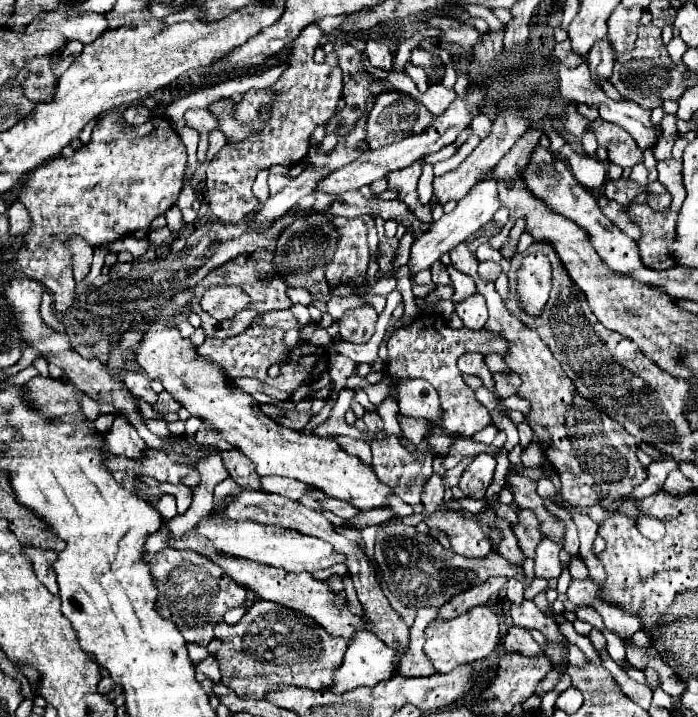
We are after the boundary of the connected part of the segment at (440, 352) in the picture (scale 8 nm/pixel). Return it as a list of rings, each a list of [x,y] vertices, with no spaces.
[[[423,314],[409,328],[399,328],[387,342],[387,366],[391,384],[397,384],[405,378],[423,378],[427,380],[439,394],[441,400],[441,418],[431,420],[433,428],[425,434],[427,450],[433,456],[446,456],[451,448],[453,436],[473,436],[489,424],[489,412],[475,400],[475,392],[465,386],[461,372],[457,368],[457,358],[465,352],[481,352],[491,354],[497,352],[503,356],[507,352],[507,344],[503,344],[501,336],[495,336],[487,330],[475,332],[469,328],[451,330],[447,322],[439,314]]]

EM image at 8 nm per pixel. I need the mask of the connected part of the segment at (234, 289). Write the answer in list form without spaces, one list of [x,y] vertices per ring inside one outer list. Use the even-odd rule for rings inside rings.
[[[211,286],[201,298],[201,308],[217,320],[225,320],[245,309],[250,302],[250,297],[239,286]]]

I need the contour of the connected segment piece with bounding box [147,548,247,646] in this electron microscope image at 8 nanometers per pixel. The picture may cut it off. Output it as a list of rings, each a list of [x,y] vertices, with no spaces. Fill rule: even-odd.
[[[165,548],[161,552],[149,552],[147,564],[151,564],[151,572],[159,584],[159,614],[175,620],[187,642],[207,646],[213,640],[213,628],[221,622],[223,614],[245,602],[245,588],[231,580],[215,562],[197,552]],[[173,558],[199,558],[199,564],[167,564]]]

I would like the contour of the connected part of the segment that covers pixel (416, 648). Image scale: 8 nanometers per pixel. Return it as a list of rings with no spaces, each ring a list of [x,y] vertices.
[[[421,608],[417,612],[415,624],[411,628],[411,650],[399,658],[397,670],[399,676],[405,676],[407,678],[427,677],[436,672],[431,662],[425,658],[423,651],[425,628],[429,626],[429,622],[435,616],[437,616],[437,608]]]

